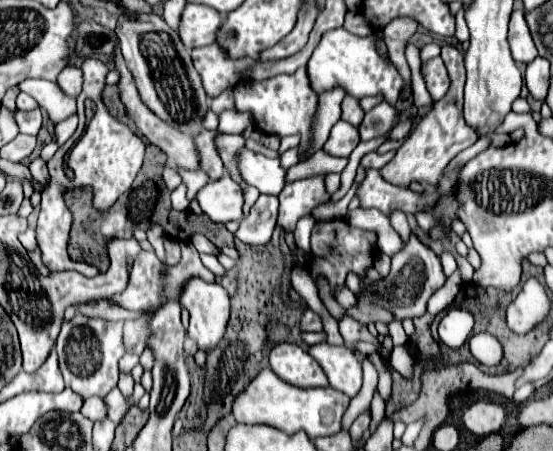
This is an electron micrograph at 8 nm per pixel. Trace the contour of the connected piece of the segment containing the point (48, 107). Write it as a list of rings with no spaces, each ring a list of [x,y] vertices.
[[[27,79],[27,81],[19,83],[19,89],[25,91],[27,95],[31,95],[39,103],[39,107],[47,111],[47,115],[53,123],[59,123],[77,113],[77,99],[63,93],[63,89],[53,81]]]

